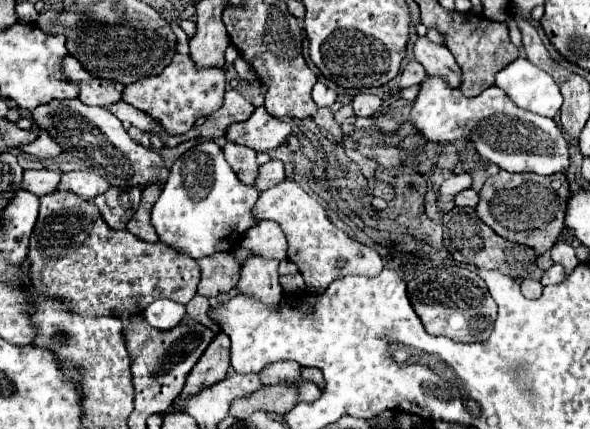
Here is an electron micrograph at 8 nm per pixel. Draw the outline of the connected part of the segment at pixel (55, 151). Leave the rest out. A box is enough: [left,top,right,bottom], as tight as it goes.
[20,133,62,159]

